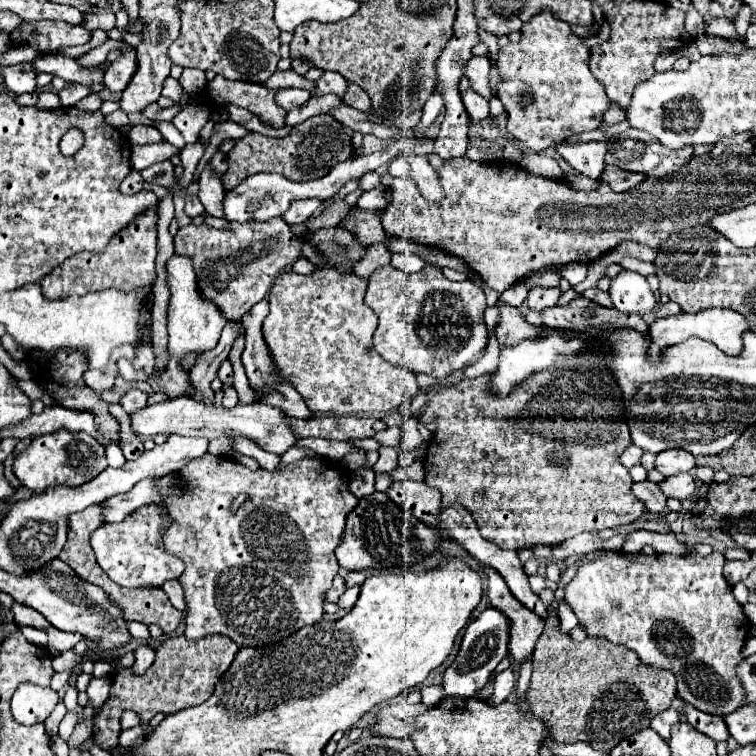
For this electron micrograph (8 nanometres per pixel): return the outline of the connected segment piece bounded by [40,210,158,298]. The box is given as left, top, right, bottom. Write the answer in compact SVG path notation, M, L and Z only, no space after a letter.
M154 210L144 212L138 216L128 228L118 232L108 248L102 254L94 252L78 252L64 260L54 272L50 272L46 278L42 278L40 286L44 290L46 298L60 298L70 294L88 294L96 290L106 288L120 288L120 290L132 290L138 286L152 284L156 280L156 220Z

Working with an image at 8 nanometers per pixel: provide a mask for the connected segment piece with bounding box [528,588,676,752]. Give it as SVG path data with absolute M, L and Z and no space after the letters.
M550 588L540 592L540 600L546 604L548 618L544 632L536 644L534 660L532 660L532 682L528 688L528 700L532 706L534 716L540 716L550 722L550 730L556 742L574 742L582 740L588 742L592 748L610 752L618 740L624 740L626 736L644 730L650 726L650 720L668 710L672 700L676 698L676 678L666 672L664 668L654 668L650 664L642 664L634 652L628 648L622 648L620 644L610 644L610 640L592 638L588 636L582 642L576 642L570 638L568 632L560 630L560 620L556 612L552 610L554 592Z

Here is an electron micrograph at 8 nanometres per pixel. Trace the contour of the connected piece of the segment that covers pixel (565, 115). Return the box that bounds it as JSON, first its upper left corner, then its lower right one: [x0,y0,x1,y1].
[498,10,610,152]

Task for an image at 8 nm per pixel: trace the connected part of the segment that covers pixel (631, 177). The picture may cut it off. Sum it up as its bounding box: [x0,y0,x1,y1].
[600,166,644,192]

